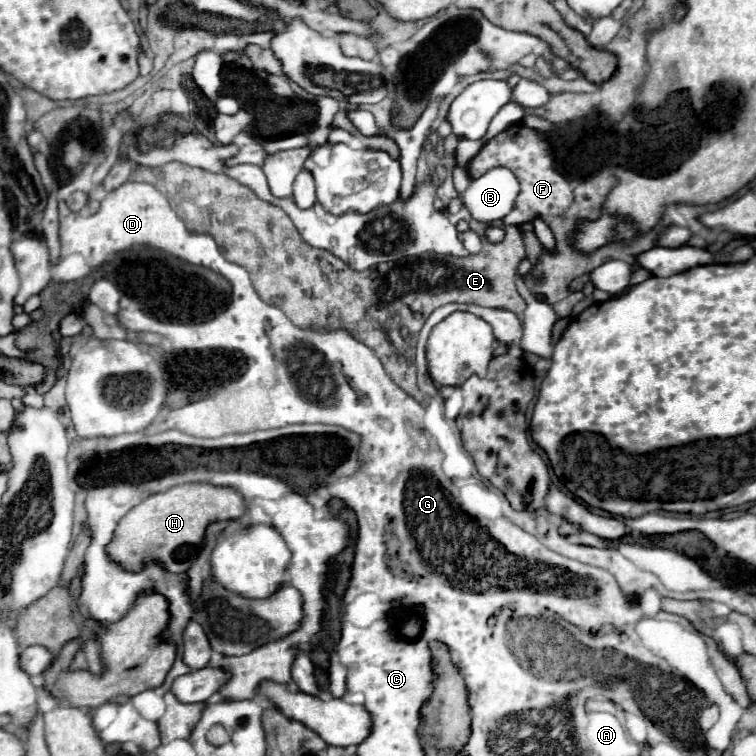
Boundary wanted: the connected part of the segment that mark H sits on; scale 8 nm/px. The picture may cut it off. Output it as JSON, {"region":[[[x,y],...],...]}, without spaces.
{"region":[[[197,482],[179,484],[165,492],[151,494],[131,508],[117,524],[115,536],[107,544],[107,556],[129,572],[141,572],[147,564],[161,564],[161,568],[171,574],[185,574],[201,550],[205,526],[213,520],[241,518],[243,512],[245,500],[233,488]]]}

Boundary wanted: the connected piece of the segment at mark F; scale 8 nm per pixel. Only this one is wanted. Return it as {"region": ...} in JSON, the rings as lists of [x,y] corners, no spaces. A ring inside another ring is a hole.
{"region":[[[519,124],[507,128],[505,132],[497,134],[493,140],[489,140],[481,148],[481,152],[469,162],[467,170],[473,178],[479,178],[481,174],[485,174],[485,170],[491,170],[495,166],[509,168],[521,184],[521,192],[515,200],[513,210],[503,218],[505,224],[519,226],[519,224],[531,222],[535,218],[545,220],[549,216],[561,216],[573,204],[573,190],[571,190],[569,182],[559,172],[555,172],[555,164],[553,164],[553,156],[549,152],[549,144],[535,130],[523,128]]]}

